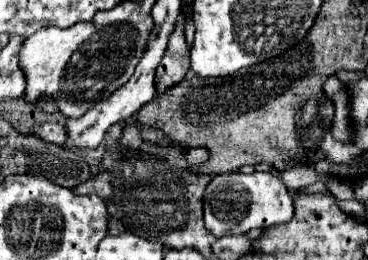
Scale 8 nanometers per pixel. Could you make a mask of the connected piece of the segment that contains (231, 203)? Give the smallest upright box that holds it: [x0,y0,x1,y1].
[205,172,293,238]

